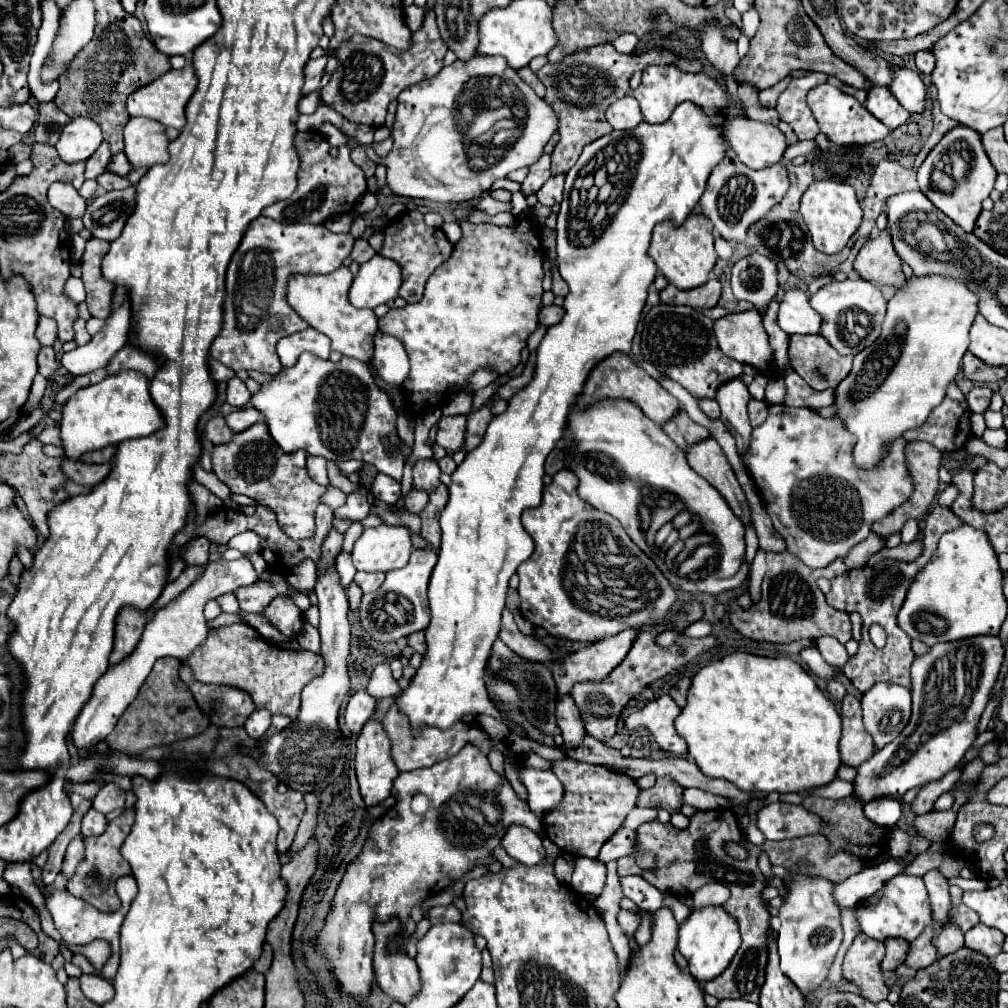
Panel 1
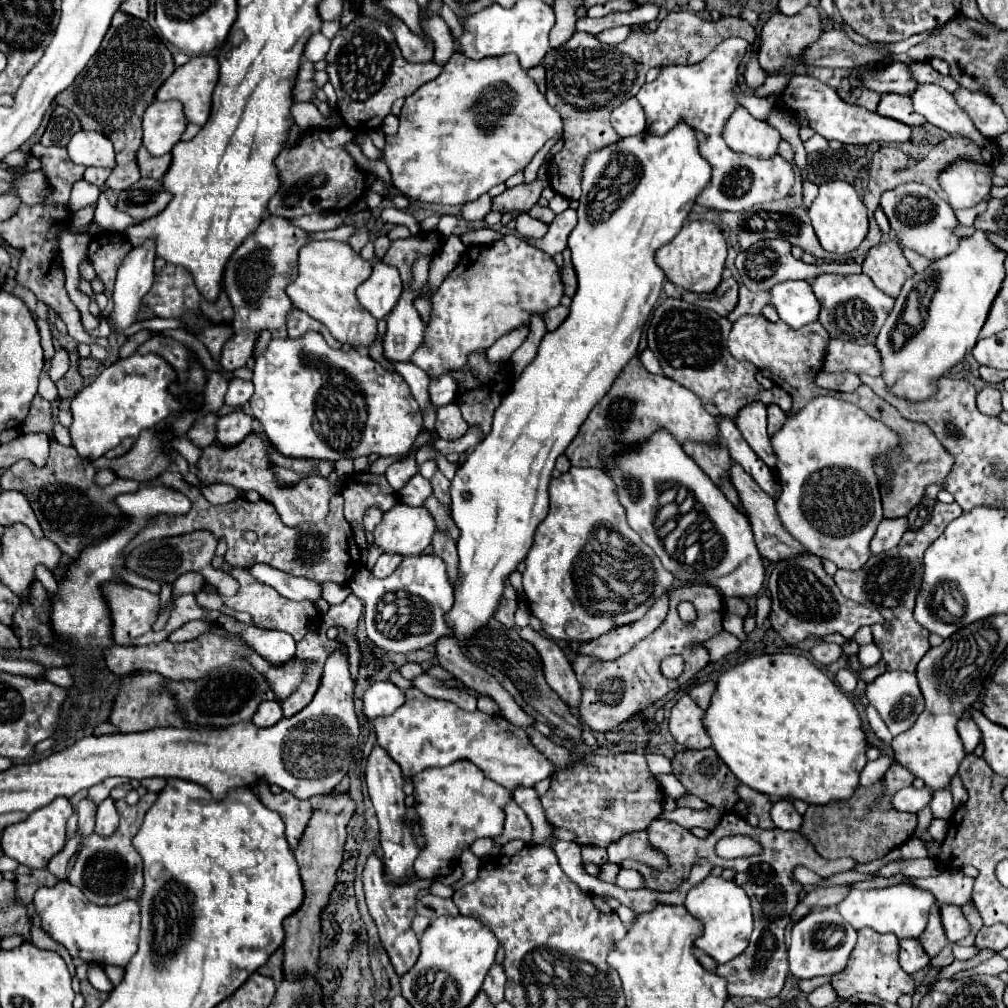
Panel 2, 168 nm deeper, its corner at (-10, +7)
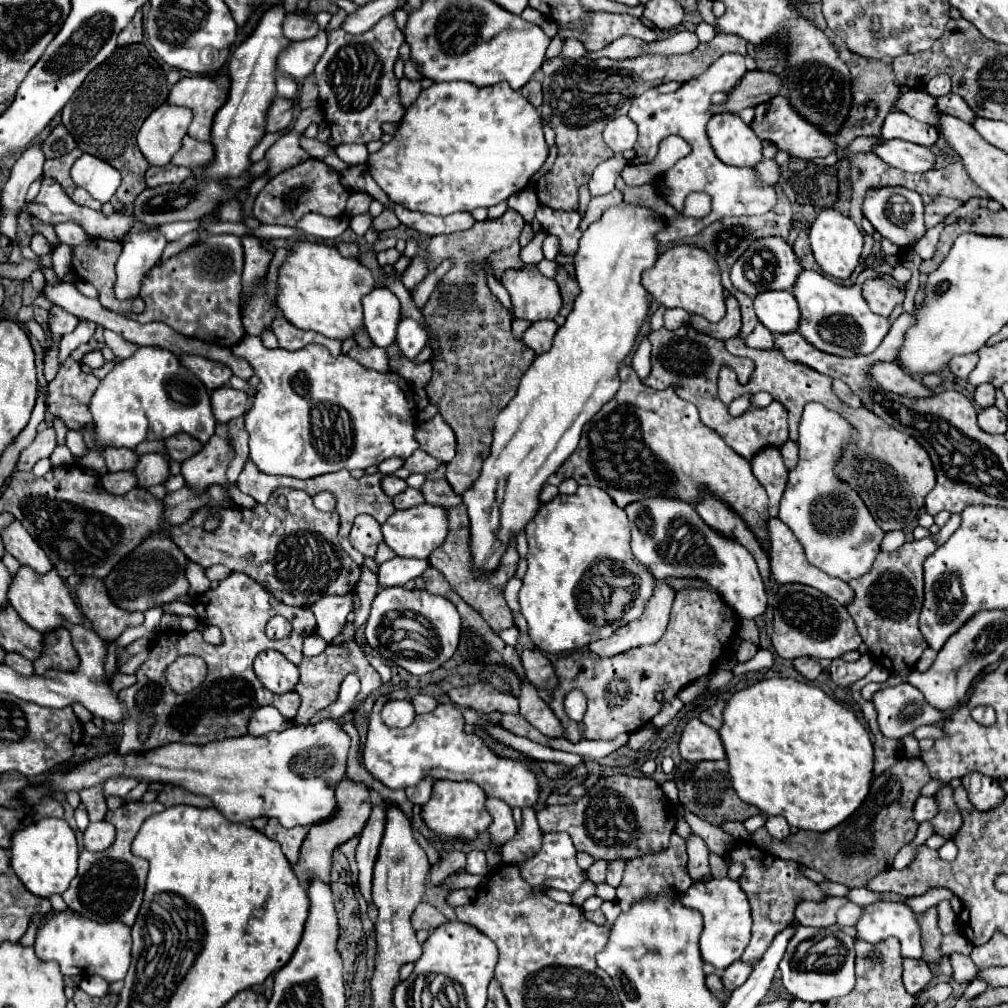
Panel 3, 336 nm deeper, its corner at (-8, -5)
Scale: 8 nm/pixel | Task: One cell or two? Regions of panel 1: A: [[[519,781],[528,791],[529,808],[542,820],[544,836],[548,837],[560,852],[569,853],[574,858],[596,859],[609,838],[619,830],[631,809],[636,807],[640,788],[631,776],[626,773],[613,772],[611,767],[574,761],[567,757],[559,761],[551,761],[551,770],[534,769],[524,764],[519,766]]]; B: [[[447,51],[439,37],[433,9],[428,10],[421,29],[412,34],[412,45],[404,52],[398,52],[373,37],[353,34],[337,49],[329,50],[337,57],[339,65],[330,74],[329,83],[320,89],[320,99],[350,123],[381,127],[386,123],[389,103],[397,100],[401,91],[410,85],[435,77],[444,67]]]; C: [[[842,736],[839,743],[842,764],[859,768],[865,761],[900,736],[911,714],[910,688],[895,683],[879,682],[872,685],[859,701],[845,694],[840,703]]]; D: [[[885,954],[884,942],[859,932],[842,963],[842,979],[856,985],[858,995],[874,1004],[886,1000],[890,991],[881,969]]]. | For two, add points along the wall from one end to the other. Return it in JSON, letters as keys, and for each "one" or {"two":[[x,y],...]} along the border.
{"A":{"two":[[549,770],[560,782],[561,797],[541,819]]},"B":"one","C":{"two":[[860,701],[862,722],[876,749]]},"D":"one"}

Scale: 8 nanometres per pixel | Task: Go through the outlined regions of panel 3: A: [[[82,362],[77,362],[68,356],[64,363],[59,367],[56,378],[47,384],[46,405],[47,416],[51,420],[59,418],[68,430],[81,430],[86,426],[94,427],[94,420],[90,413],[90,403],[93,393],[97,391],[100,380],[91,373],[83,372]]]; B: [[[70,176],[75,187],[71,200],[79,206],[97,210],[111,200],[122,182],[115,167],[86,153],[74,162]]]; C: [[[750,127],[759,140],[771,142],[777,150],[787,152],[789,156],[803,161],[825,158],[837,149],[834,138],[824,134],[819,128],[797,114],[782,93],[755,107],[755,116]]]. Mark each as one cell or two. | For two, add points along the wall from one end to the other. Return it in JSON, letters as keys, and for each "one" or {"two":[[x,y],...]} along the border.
{"A":"one","B":{"two":[[75,187],[82,187],[102,204]]},"C":"one"}

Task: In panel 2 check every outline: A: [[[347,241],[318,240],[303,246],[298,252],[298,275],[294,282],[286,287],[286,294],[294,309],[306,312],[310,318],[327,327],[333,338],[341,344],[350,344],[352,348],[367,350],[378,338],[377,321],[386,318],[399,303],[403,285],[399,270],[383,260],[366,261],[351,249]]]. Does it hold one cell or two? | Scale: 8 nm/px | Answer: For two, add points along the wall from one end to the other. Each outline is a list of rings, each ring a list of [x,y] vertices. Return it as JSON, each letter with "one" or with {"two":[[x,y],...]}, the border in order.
{"A":{"two":[[372,262],[370,274],[355,289],[355,295],[358,301],[377,320]]}}

